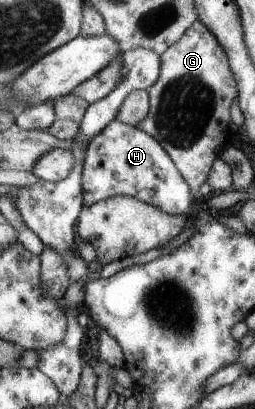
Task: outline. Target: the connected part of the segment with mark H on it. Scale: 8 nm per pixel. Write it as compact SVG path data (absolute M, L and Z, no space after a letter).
M117 118L89 142L83 164L85 206L118 195L132 196L173 214L187 214L194 205L193 189L161 143Z

